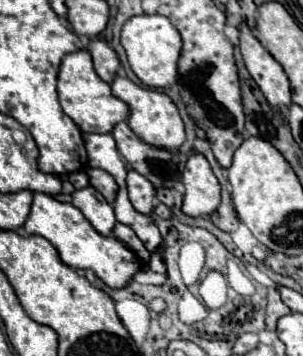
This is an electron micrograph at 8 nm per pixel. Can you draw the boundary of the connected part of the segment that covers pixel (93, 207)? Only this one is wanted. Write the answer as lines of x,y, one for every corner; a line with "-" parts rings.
93,186
75,190
71,204
83,212
83,216
93,224
93,228
99,234
103,234
103,236
113,234
113,226
117,222
113,206

